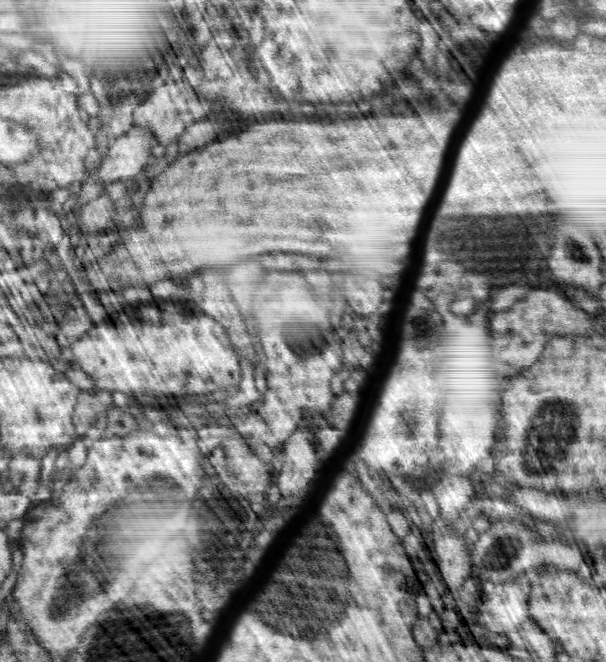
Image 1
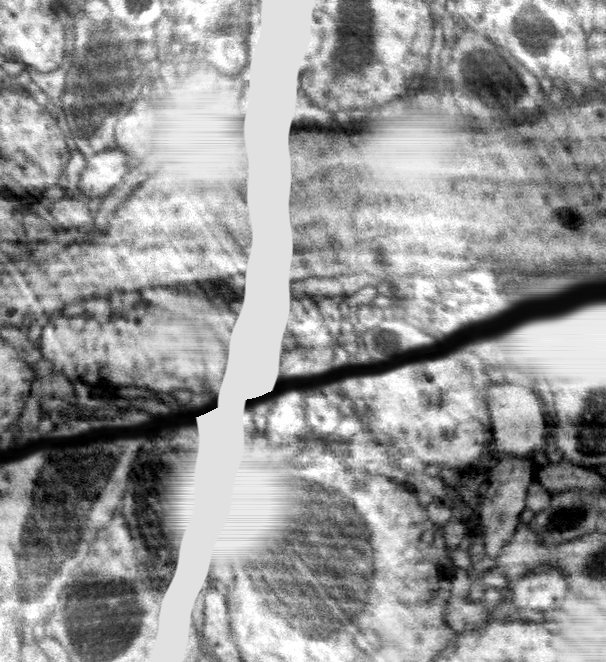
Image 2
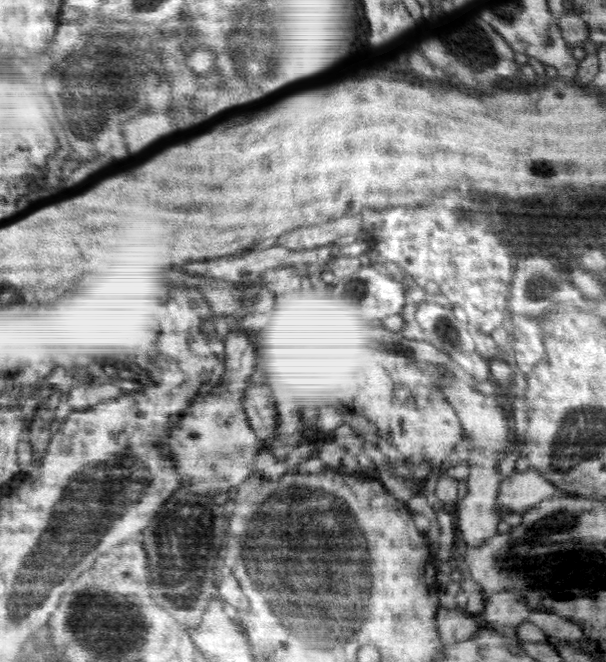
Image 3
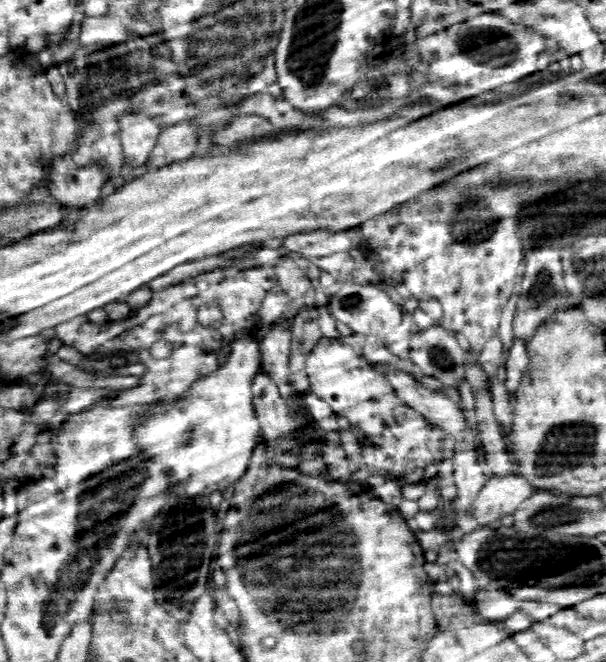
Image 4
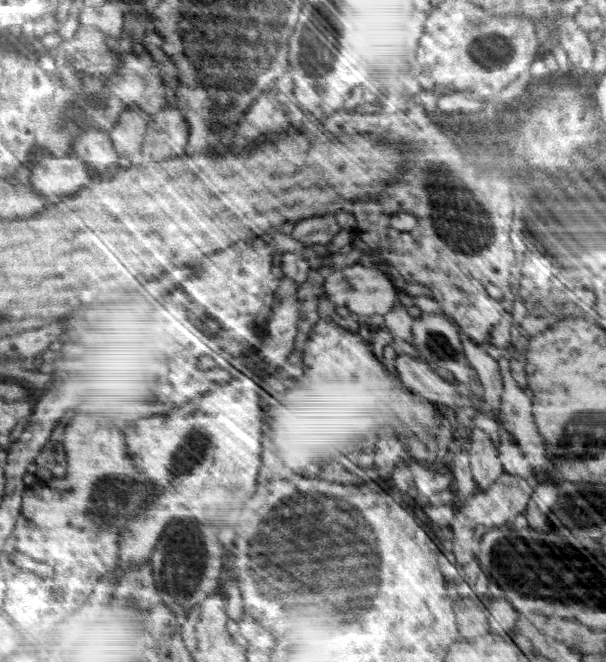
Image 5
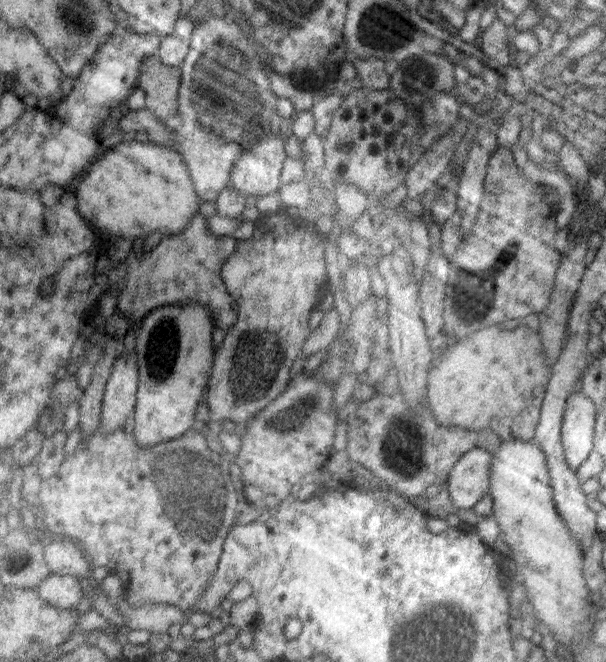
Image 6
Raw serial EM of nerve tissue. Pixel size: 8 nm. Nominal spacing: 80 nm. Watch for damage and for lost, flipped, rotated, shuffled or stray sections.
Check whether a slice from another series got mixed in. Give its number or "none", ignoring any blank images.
6

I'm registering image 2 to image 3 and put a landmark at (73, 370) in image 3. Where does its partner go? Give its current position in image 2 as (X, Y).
(51, 387)

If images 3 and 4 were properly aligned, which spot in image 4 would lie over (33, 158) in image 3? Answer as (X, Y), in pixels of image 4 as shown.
(43, 159)

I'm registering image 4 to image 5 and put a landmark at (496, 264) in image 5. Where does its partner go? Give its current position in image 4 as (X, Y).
(505, 254)

